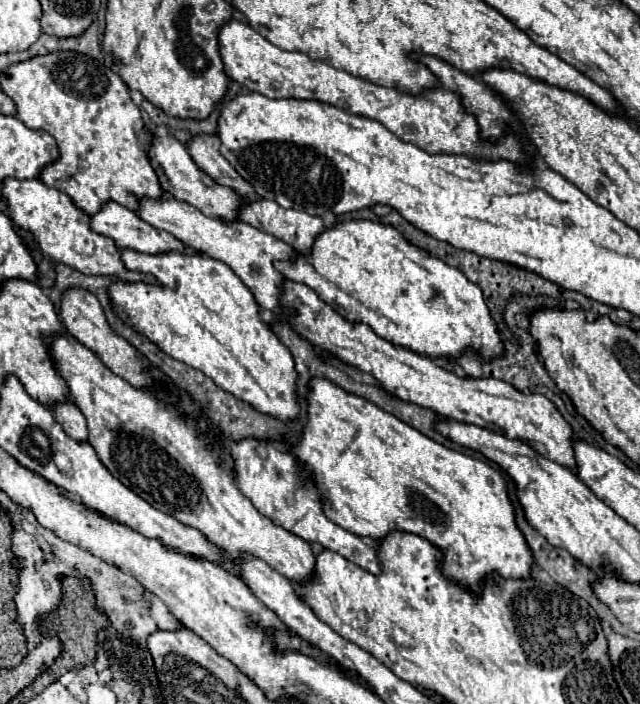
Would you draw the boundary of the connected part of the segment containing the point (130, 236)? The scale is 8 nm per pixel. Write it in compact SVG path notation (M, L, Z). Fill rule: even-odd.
M107 201L93 217L91 217L91 229L99 235L105 235L115 241L117 247L129 247L141 253L161 253L171 251L177 247L185 247L179 239L169 235L167 231L159 231L145 221L139 219L139 215L119 203Z

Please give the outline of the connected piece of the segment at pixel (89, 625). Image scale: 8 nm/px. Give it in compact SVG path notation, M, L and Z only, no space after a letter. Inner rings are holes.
M67 577L63 579L63 601L59 607L59 619L49 615L43 619L43 629L53 635L53 631L63 641L63 653L67 653L67 669L79 669L91 665L97 657L97 633L109 627L109 617L97 607L95 591L89 579Z

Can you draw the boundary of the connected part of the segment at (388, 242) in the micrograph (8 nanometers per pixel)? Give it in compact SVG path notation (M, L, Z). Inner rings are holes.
M367 219L335 221L321 235L317 235L309 253L295 251L291 259L275 261L273 265L285 279L315 289L321 301L331 305L345 321L365 323L377 335L397 347L411 349L431 359L457 359L465 351L473 351L485 363L491 363L505 353L505 341L497 329L495 319L491 317L481 289L471 283L457 267L447 265L445 261L407 241L407 237L397 227ZM433 289L439 289L441 295L431 297Z

